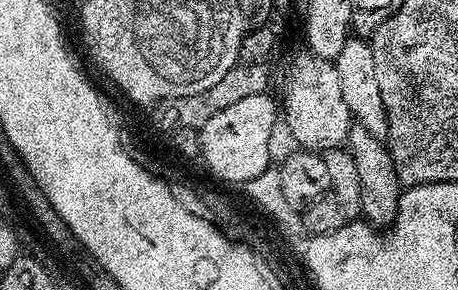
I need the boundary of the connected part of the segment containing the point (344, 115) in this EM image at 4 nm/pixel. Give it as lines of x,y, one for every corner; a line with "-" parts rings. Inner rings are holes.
302,49
294,57
289,67
289,80
285,83
283,117
291,125
301,149
324,153
332,147
346,146
355,120
347,109
347,101
343,101
339,73
330,60
321,59
308,49

